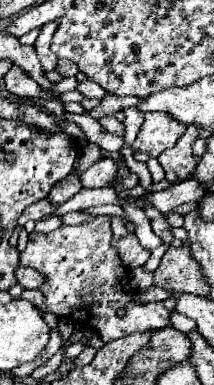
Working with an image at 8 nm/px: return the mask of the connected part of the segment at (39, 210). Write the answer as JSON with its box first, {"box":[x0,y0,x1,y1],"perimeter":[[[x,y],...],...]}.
{"box":[18,198,56,226],"perimeter":[[[42,198],[42,200],[38,200],[38,202],[34,202],[32,206],[28,206],[22,214],[20,214],[20,218],[18,218],[18,224],[20,226],[24,226],[28,220],[40,220],[42,216],[48,216],[48,214],[52,214],[56,210],[56,206],[52,206],[50,202],[48,202],[48,198]]]}

